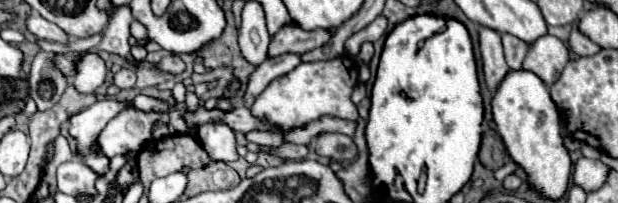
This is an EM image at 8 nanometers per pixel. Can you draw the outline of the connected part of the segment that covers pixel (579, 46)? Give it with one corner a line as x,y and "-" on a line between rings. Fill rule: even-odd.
577,25
571,27
571,37
569,37
569,47
579,55
579,57
587,57
587,55
595,55
601,47
597,43
593,43
587,35
583,35
579,31

